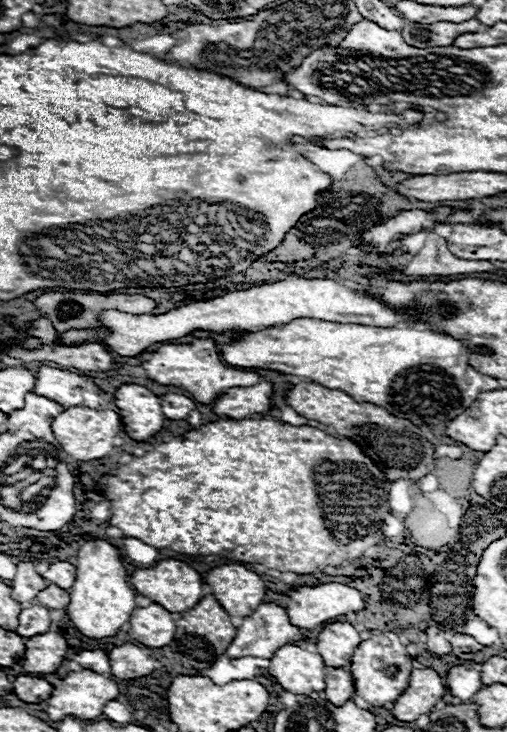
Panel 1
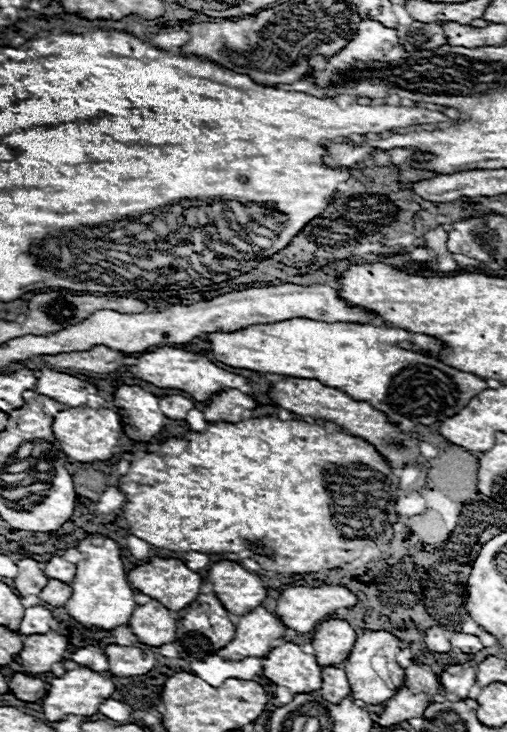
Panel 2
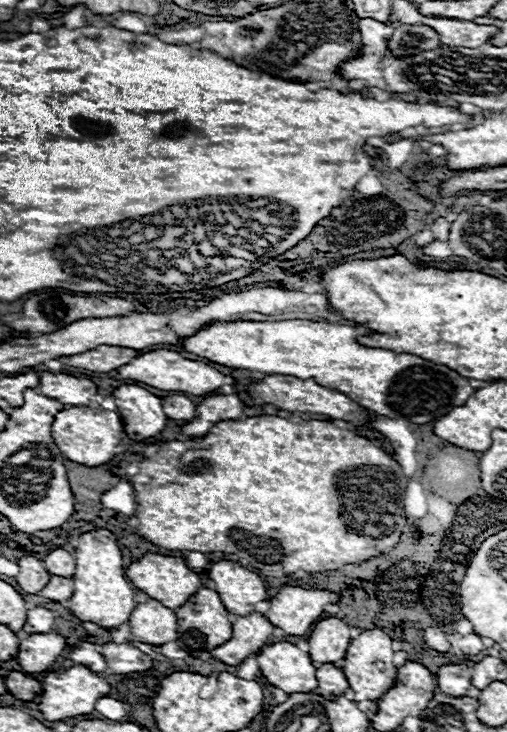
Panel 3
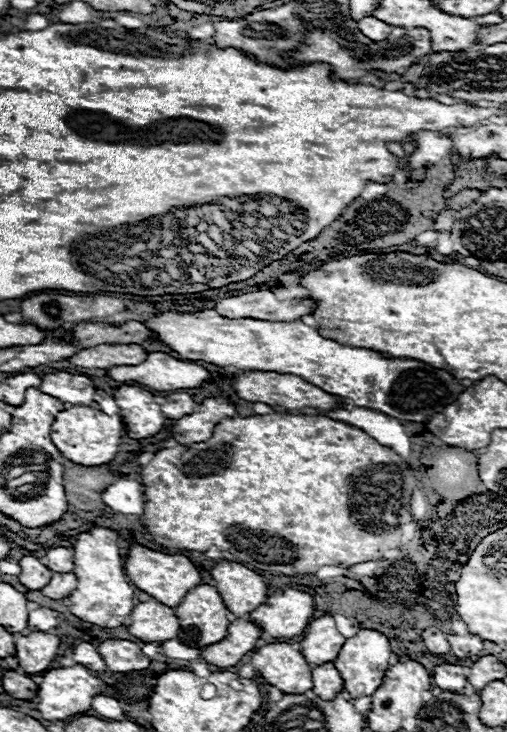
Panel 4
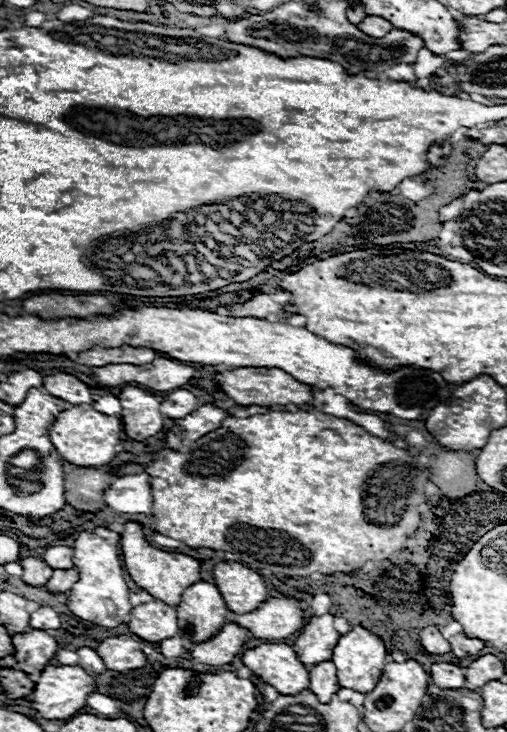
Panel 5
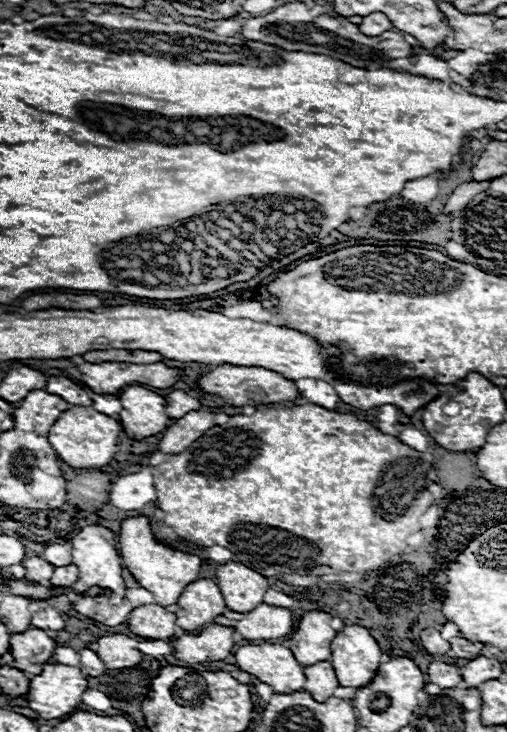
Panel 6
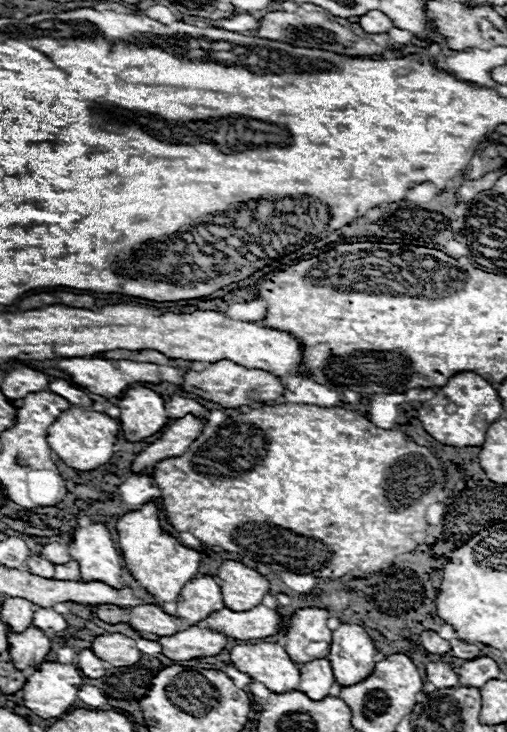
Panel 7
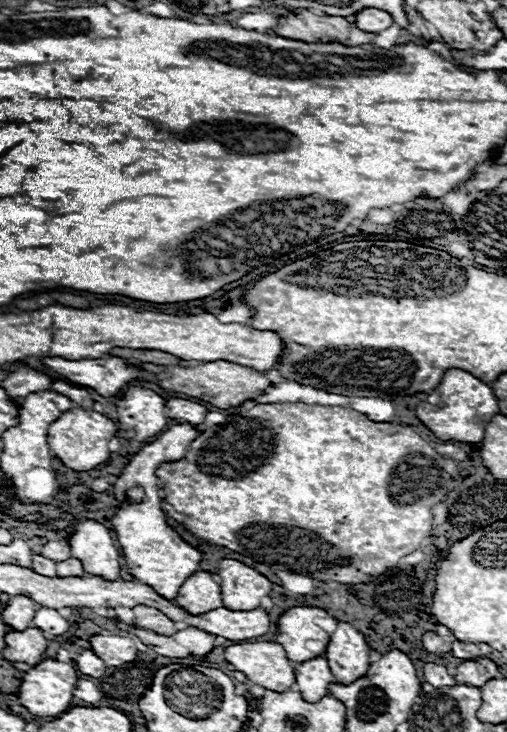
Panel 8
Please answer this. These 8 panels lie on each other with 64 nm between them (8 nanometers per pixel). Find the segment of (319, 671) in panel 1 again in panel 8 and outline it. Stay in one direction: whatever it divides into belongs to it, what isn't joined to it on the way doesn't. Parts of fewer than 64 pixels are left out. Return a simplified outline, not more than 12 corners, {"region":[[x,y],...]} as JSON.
{"region":[[278,642],[232,644],[224,656],[250,682],[286,692],[294,666]]}

